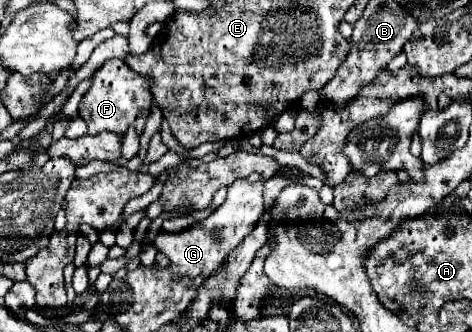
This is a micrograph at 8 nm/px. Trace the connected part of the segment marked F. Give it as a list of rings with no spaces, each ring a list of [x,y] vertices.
[[[111,58],[111,60],[105,60],[105,64],[99,70],[93,72],[91,88],[83,94],[79,104],[79,116],[85,120],[89,134],[107,130],[117,136],[123,136],[129,126],[133,126],[137,134],[141,134],[145,126],[143,112],[149,112],[151,102],[153,102],[153,96],[149,90],[149,80],[129,70],[129,66],[125,66],[123,60]]]

